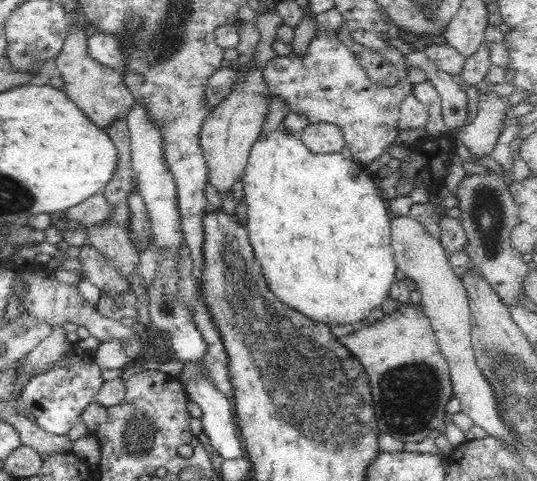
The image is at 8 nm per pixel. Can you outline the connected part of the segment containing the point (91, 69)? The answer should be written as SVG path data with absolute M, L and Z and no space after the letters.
M74 23L70 25L70 33L63 43L62 51L56 55L56 67L64 80L63 92L74 101L84 115L98 125L102 132L107 132L110 121L125 119L134 105L133 93L123 82L123 75L91 59L87 52L87 36L84 27Z

